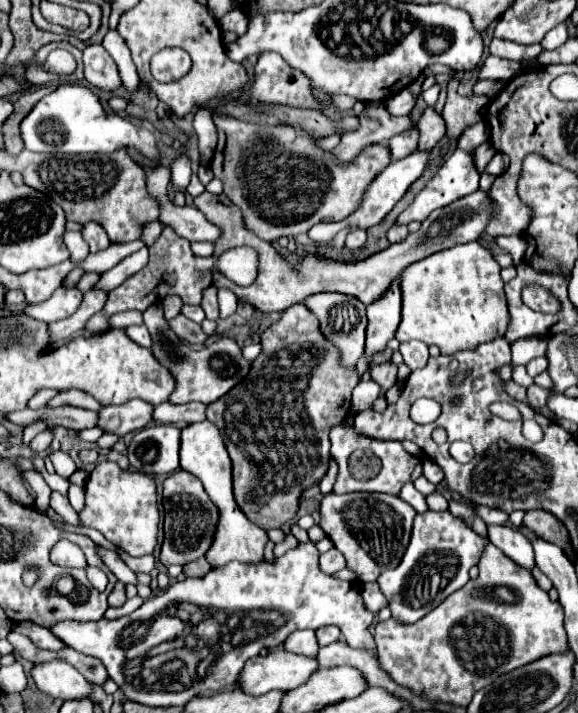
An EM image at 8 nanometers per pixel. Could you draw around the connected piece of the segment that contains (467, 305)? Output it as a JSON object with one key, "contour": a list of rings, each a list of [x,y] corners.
{"contour":[[[479,242],[457,244],[445,252],[437,252],[411,264],[399,278],[401,296],[403,296],[403,310],[401,310],[401,324],[397,328],[397,340],[421,340],[427,346],[437,346],[441,354],[453,354],[459,350],[473,350],[477,344],[501,338],[509,324],[507,300],[503,292],[501,280],[501,266],[495,262],[491,252],[483,248]]]}

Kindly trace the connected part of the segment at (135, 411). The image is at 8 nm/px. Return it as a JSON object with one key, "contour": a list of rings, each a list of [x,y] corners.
{"contour":[[[129,400],[125,404],[111,404],[99,410],[97,428],[115,436],[127,436],[145,428],[151,422],[153,406],[143,404],[143,400]]]}

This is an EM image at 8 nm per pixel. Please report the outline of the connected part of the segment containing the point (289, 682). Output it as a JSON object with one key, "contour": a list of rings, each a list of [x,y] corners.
{"contour":[[[273,650],[267,656],[255,656],[253,660],[245,662],[245,668],[239,672],[241,676],[237,678],[237,688],[245,694],[251,694],[251,696],[261,696],[269,690],[287,692],[287,690],[293,690],[299,684],[303,684],[315,670],[317,670],[317,660],[315,658],[289,654],[285,650]]]}

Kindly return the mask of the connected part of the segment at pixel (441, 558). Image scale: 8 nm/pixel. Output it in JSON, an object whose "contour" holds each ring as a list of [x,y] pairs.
{"contour":[[[429,510],[417,514],[411,542],[401,564],[393,570],[385,570],[377,578],[377,584],[389,602],[391,618],[401,624],[413,624],[429,614],[429,610],[437,608],[449,594],[465,586],[469,580],[469,568],[479,562],[485,544],[485,538],[449,512]]]}

